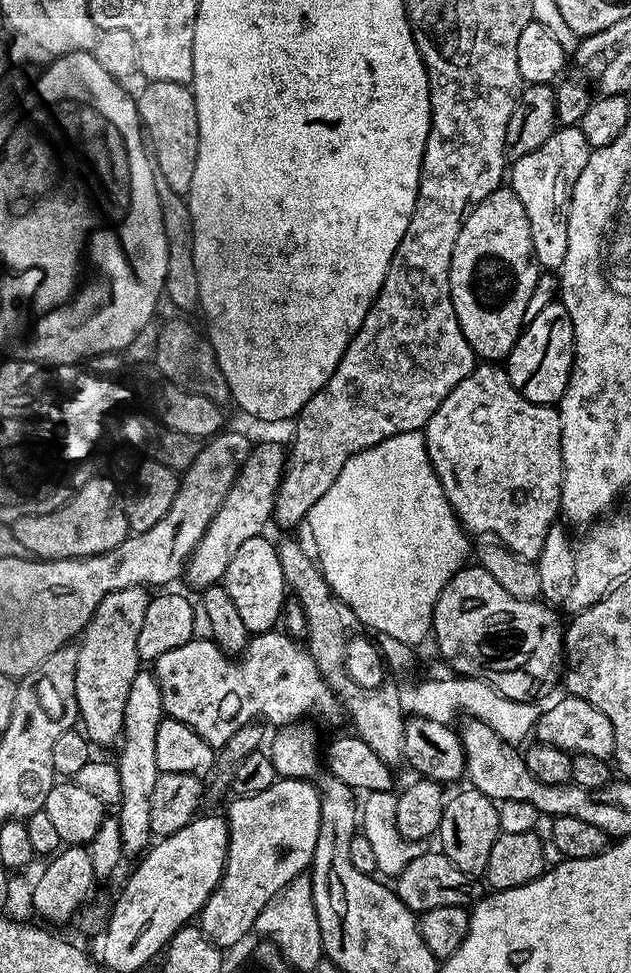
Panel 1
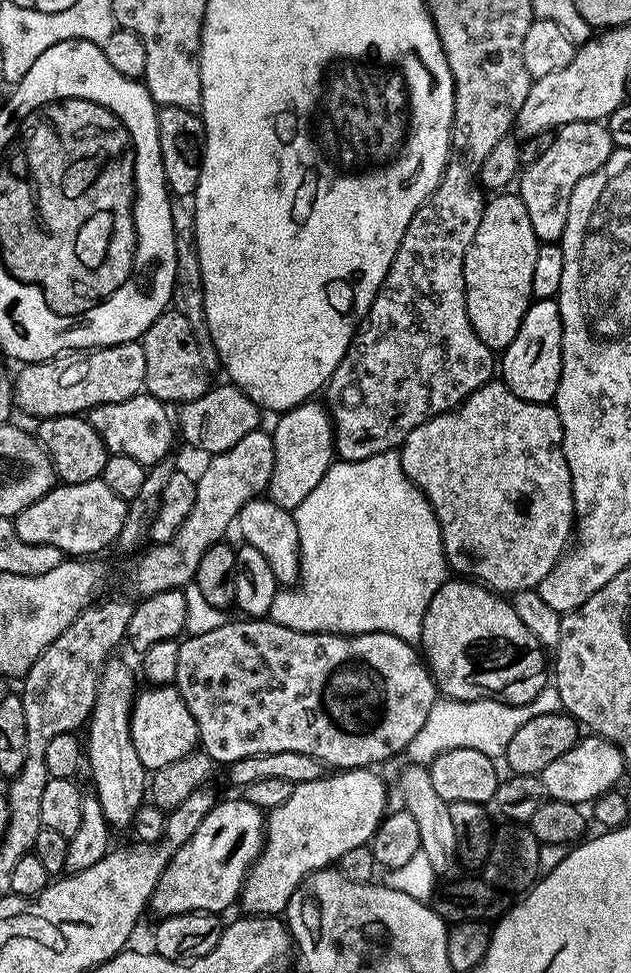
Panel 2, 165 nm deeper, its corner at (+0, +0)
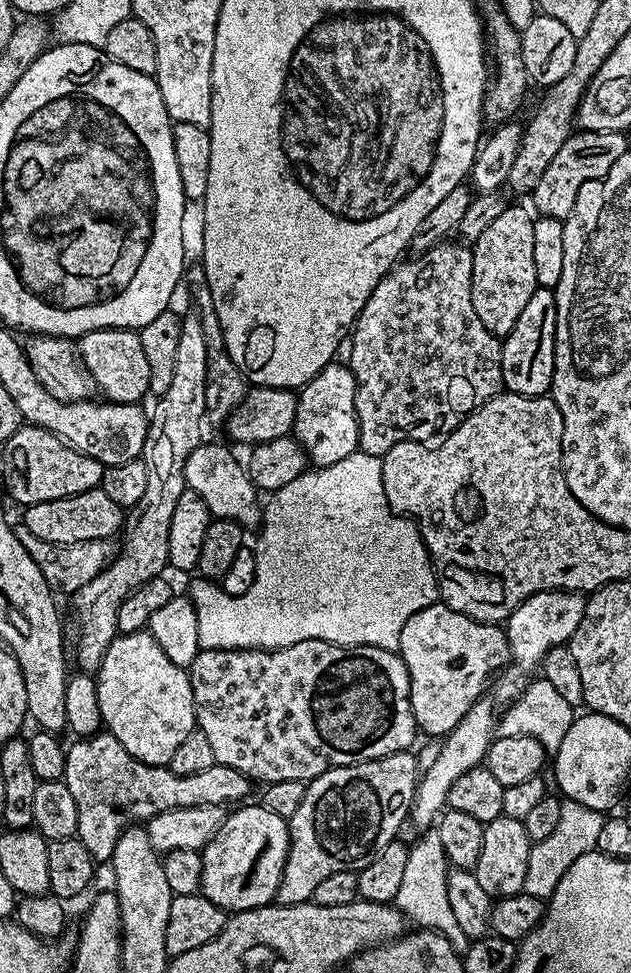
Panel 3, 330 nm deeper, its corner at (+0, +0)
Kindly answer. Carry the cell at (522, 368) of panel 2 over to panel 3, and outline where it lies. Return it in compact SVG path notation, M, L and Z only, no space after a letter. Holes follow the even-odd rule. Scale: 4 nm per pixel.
M537 287L536 292L526 302L518 322L514 322L514 330L503 337L500 349L502 362L502 378L504 388L519 396L546 396L551 393L554 378L554 346L556 345L556 294L551 288Z

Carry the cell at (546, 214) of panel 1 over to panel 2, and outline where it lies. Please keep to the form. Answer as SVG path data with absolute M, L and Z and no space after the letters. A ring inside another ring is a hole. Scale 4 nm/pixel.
M601 121L570 122L556 132L554 142L546 154L519 173L518 195L526 206L526 214L530 214L530 226L534 226L537 240L559 241L560 235L566 230L566 214L574 186L578 186L586 174L594 174L594 170L598 170L598 166L610 158L613 150L610 134Z

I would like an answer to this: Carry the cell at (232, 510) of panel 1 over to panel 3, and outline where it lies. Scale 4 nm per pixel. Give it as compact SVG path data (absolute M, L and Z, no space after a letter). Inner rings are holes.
M344 362L327 364L310 383L299 389L296 397L298 414L294 414L291 435L315 467L334 466L334 462L342 462L342 458L350 458L350 454L358 451L355 397L356 379L352 369Z

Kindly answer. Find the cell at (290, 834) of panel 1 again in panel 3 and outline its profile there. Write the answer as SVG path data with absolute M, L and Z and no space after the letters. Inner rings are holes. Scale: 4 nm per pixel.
M408 750L396 752L393 756L384 756L381 760L367 760L361 764L331 768L318 779L311 781L306 790L306 798L302 798L302 806L294 810L291 820L288 821L288 857L276 891L275 903L309 903L314 889L329 874L338 874L338 870L357 873L361 868L370 866L370 862L380 853L382 846L397 839L399 832L396 831L409 819L417 783L418 760Z

